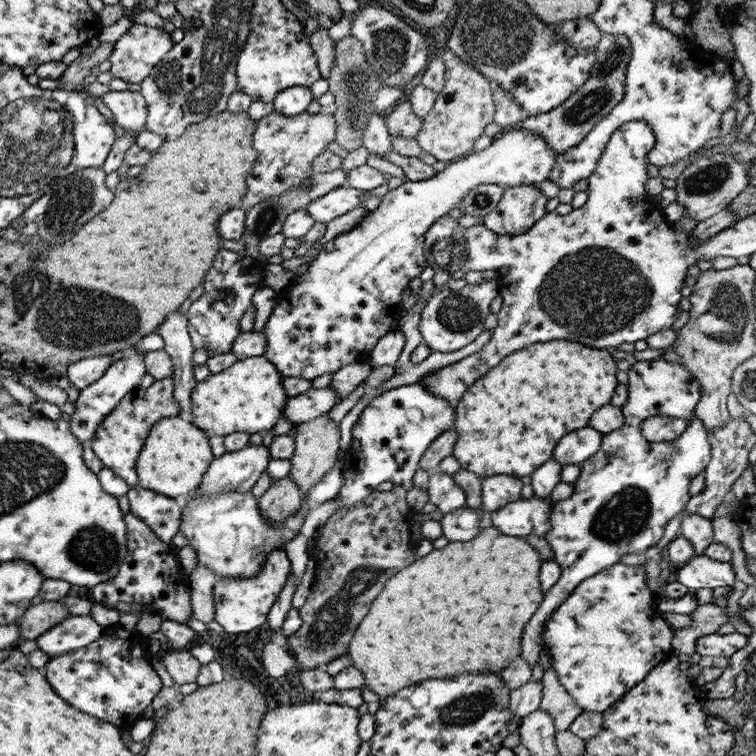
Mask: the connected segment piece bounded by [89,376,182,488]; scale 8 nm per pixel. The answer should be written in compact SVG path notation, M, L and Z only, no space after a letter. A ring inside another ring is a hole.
M172 376L155 382L145 387L139 387L138 390L131 391L122 398L120 405L96 428L90 447L94 455L98 457L104 467L112 469L116 475L124 479L129 488L138 486L138 475L136 474L136 460L138 454L144 446L144 440L148 436L154 423L162 418L179 415L182 408L174 400L174 379Z

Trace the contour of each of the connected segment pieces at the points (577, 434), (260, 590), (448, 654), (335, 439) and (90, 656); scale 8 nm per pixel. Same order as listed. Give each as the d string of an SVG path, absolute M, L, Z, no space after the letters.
M590 426L569 432L556 444L552 458L562 466L582 463L600 450L602 436Z
M283 549L272 550L266 556L262 570L254 578L219 578L214 584L215 621L226 634L237 636L241 633L249 633L267 622L268 614L274 602L277 602L278 594L282 592L282 586L288 580L292 566Z
M486 525L478 531L478 535L472 538L470 542L450 542L448 546L444 546L442 550L434 550L430 552L428 556L412 562L410 566L406 566L394 574L384 590L378 594L378 598L372 602L372 608L370 612L366 614L366 618L360 622L360 626L356 628L358 632L353 635L352 641L349 645L348 654L352 657L353 666L362 672L366 676L368 682L364 682L364 687L368 690L372 690L380 696L383 700L388 698L399 690L402 690L404 686L410 686L410 684L416 684L424 678L448 678L448 676L454 676L454 674L460 674L460 672L466 672L466 674L485 674L491 672L492 674L501 673L501 671L510 664L512 659L518 657L522 651L522 638L525 632L528 620L534 617L534 614L538 611L542 600L544 600L545 592L541 590L541 582L539 581L539 572L542 566L542 559L540 559L540 553L534 549L528 541L523 537L511 537L506 534L502 534L494 525Z
M328 413L310 419L304 423L295 426L295 451L293 458L290 459L292 468L288 476L292 477L298 487L302 489L304 496L308 494L308 490L312 488L321 478L334 468L334 462L337 461L340 455L340 425L330 418Z
M119 625L111 626L89 646L50 658L42 672L54 692L70 706L98 720L108 721L125 731L132 728L142 718L142 710L152 704L154 697L163 687L160 676L153 668L152 658L154 656L149 651L149 639L138 631L127 632Z

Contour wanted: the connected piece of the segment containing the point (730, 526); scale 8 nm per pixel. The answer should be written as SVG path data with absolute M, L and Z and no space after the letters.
M729 515L712 519L713 534L712 542L722 544L733 551L733 568L744 568L746 553L740 543L740 529L738 529L738 520Z

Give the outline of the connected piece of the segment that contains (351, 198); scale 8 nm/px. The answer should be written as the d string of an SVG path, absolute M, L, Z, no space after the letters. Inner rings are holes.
M341 187L314 200L307 206L307 211L315 222L328 224L334 218L338 218L338 216L342 216L342 214L346 214L346 212L360 206L364 196L364 191L351 187Z

